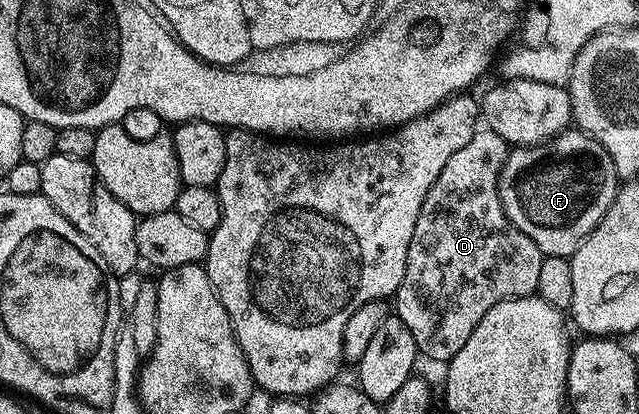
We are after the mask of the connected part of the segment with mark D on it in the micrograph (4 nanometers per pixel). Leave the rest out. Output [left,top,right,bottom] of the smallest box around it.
[394,128,544,363]

